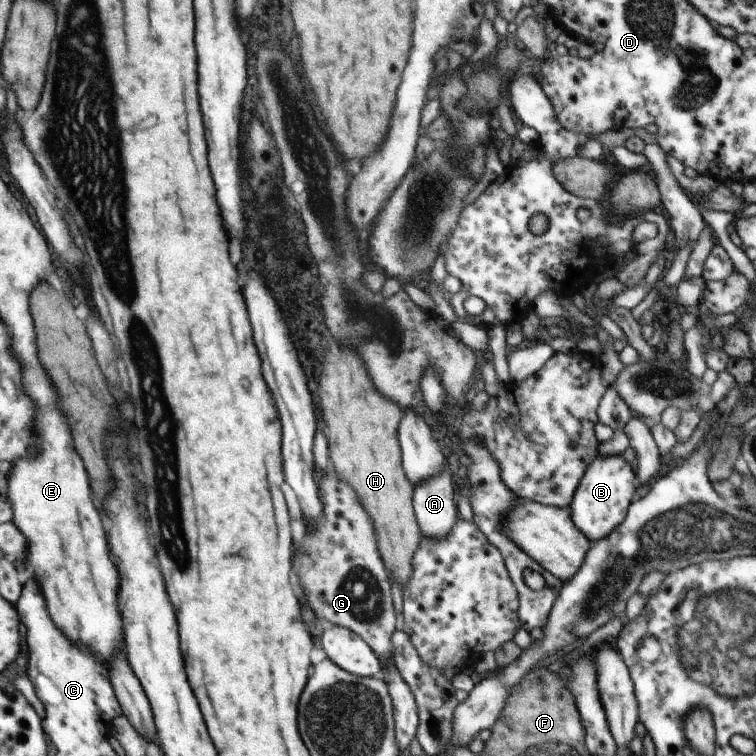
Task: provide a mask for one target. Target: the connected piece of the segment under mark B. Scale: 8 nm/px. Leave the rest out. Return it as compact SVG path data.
M618 454L603 459L595 458L586 474L582 475L568 510L574 526L586 536L591 545L608 538L626 519L631 496L635 492L635 476L631 470L630 464Z

